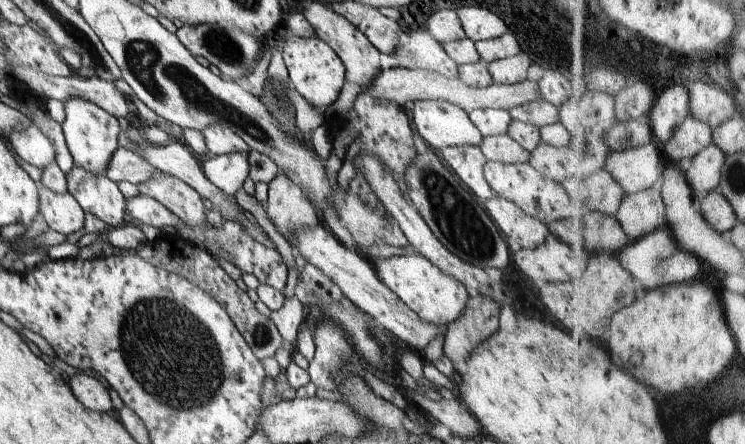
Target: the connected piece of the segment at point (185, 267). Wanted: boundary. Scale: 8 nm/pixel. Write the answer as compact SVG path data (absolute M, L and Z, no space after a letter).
M170 230L169 233L156 237L156 240L152 242L147 241L138 248L136 254L145 262L164 268L181 278L186 278L194 286L208 292L228 312L228 316L232 318L232 322L238 328L246 345L260 361L265 358L273 358L278 349L282 348L282 336L271 319L267 317L266 313L257 310L255 302L250 299L250 294L238 287L199 242L185 241L176 230Z

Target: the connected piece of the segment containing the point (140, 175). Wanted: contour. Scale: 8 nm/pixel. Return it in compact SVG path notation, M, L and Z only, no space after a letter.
M119 146L114 152L114 156L110 158L110 164L106 168L106 177L118 184L127 181L132 184L142 184L152 180L158 172L161 172L152 166L150 162L146 162L144 158L137 156L131 150Z

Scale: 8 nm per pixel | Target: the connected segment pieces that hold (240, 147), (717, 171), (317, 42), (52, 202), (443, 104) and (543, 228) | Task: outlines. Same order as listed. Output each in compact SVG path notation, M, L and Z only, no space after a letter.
M223 124L206 126L202 134L208 150L215 155L232 154L232 152L248 155L251 150L242 138L234 134L230 128L224 127Z
M710 144L704 148L693 160L693 166L687 176L696 193L697 203L700 205L710 197L712 192L721 190L724 168L728 154L718 144Z
M284 32L283 40L279 46L282 49L283 60L290 81L296 92L321 112L332 106L338 99L346 80L344 64L338 58L336 52L319 37L304 38L295 36L291 32Z
M37 183L40 194L40 217L48 223L48 227L67 237L84 228L85 212L70 192L56 194L41 183Z
M416 101L411 122L426 144L438 153L448 147L480 147L483 142L467 113L447 101Z
M495 196L482 206L503 234L512 252L537 248L550 234L548 226L503 197Z

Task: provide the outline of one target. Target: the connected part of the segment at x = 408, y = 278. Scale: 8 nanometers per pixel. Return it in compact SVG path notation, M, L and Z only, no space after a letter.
M419 253L406 256L392 256L388 259L372 261L378 278L398 296L420 320L434 325L446 325L461 317L465 311L468 291L463 284L434 267Z

